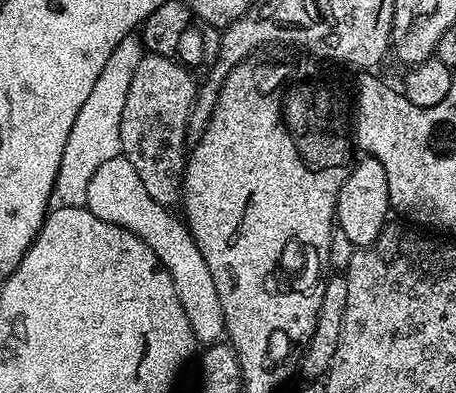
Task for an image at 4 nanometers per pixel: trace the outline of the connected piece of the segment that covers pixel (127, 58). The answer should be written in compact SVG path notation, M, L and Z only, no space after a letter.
M137 35L125 36L112 50L104 70L100 70L100 78L96 78L96 86L92 86L92 94L80 106L80 114L76 114L76 122L72 122L72 134L68 134L68 146L64 146L64 158L60 162L58 177L54 183L54 196L63 208L84 208L88 182L102 162L122 155L120 142L120 114L124 110L124 102L128 98L128 86L132 82L132 74L136 66L140 66L144 55L144 45Z

